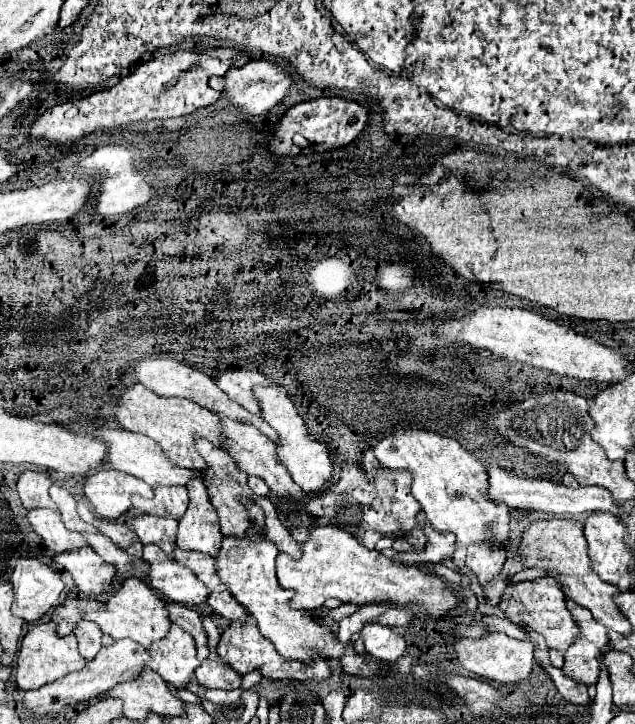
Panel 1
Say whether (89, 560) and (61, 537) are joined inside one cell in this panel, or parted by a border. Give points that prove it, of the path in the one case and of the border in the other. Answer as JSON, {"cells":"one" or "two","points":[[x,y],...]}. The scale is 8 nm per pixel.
{"cells":"two","points":[[56,555],[62,554],[63,552],[72,552],[84,548],[88,545]]}

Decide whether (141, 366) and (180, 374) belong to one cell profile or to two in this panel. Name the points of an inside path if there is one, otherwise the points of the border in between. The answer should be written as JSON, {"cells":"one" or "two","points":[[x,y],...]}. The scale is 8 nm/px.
{"cells":"one","points":[[161,375]]}

